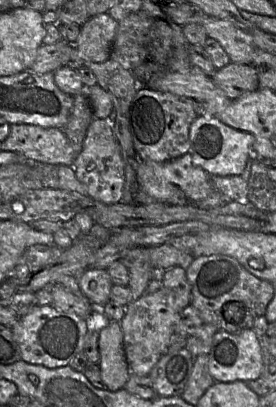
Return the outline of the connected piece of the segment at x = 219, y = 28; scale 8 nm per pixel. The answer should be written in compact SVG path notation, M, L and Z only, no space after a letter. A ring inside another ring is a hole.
M213 17L202 23L209 38L217 40L230 61L235 64L251 64L256 51L250 34L234 24Z

